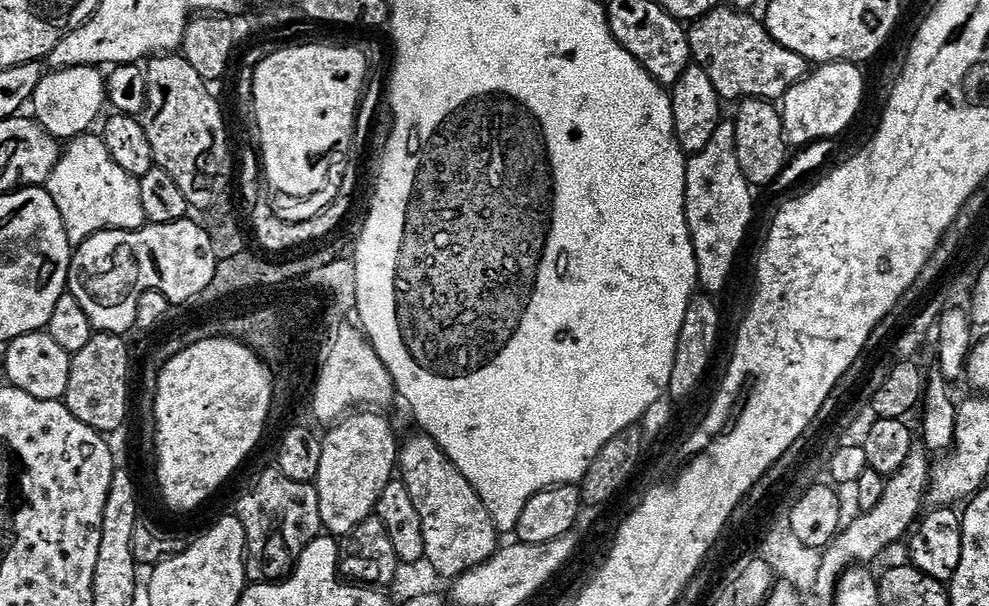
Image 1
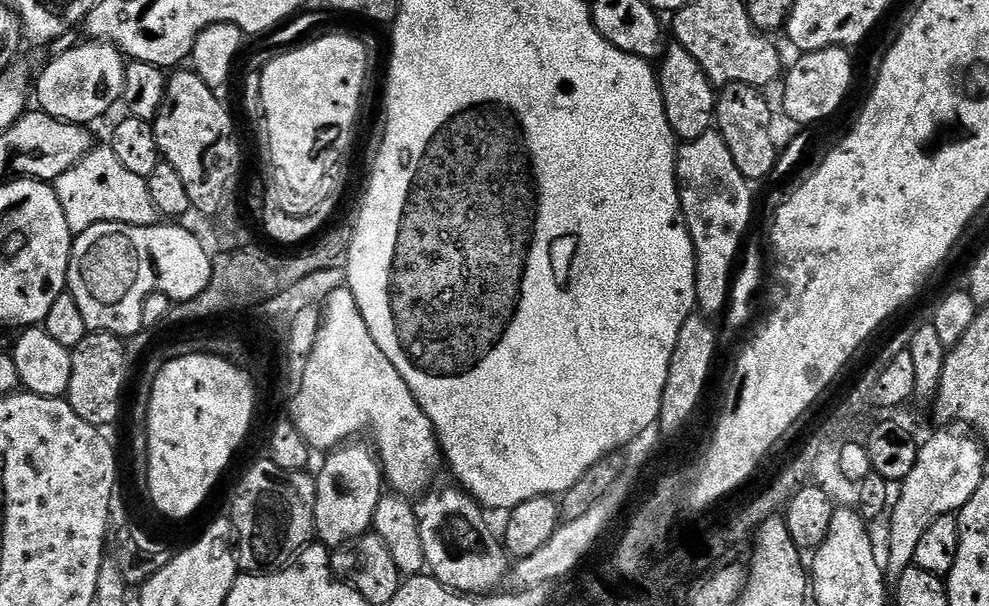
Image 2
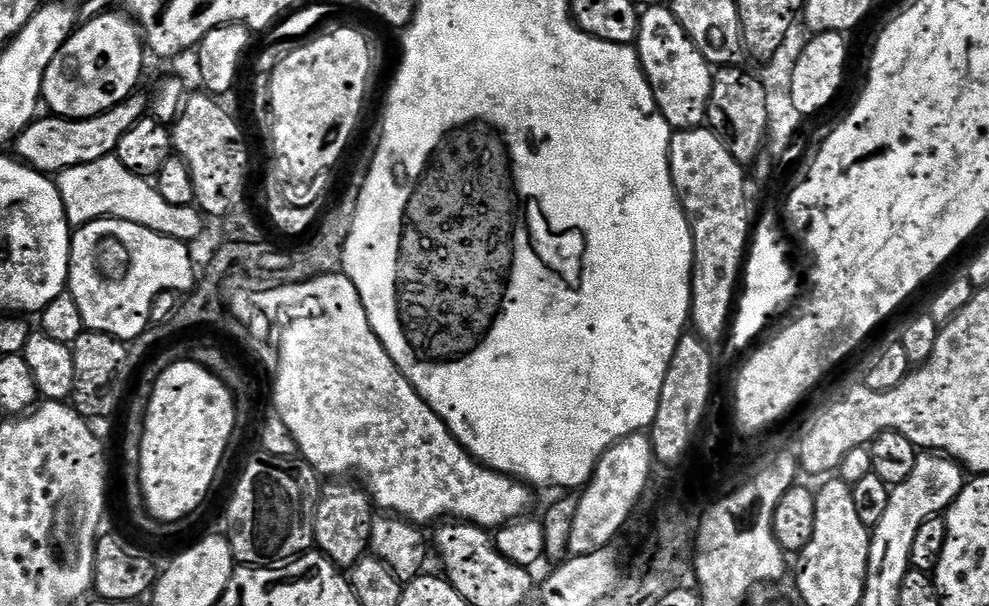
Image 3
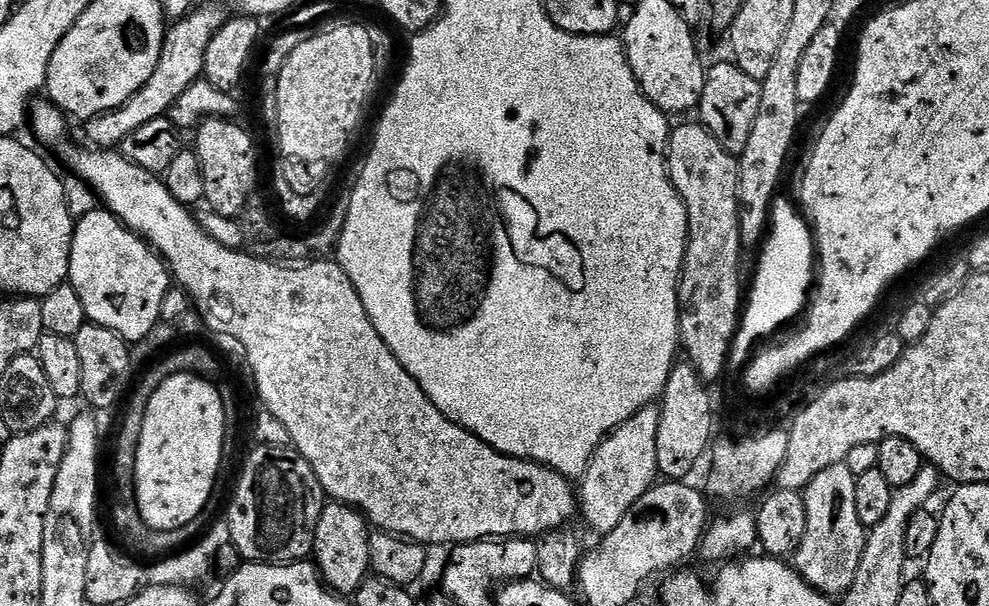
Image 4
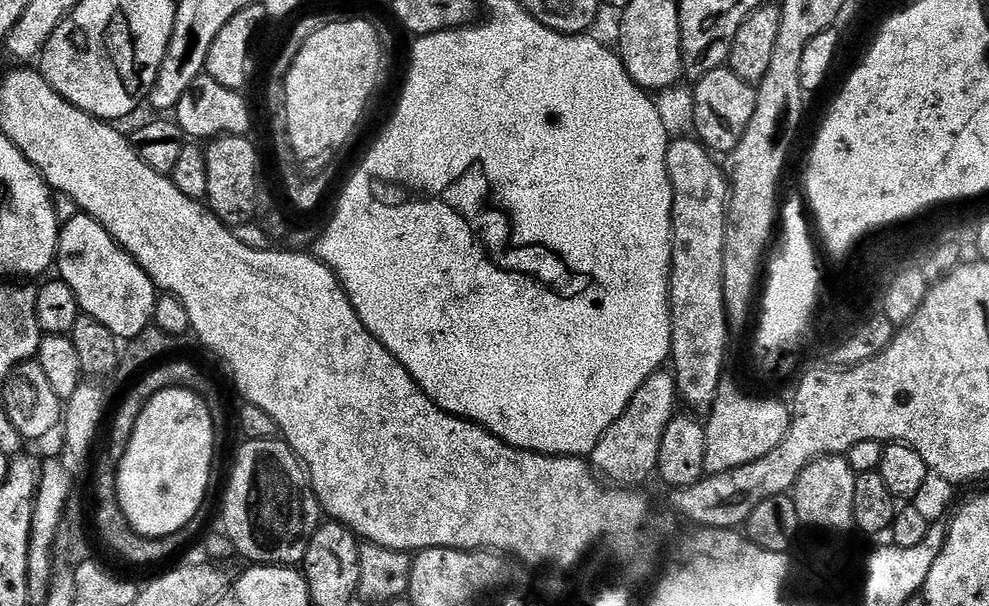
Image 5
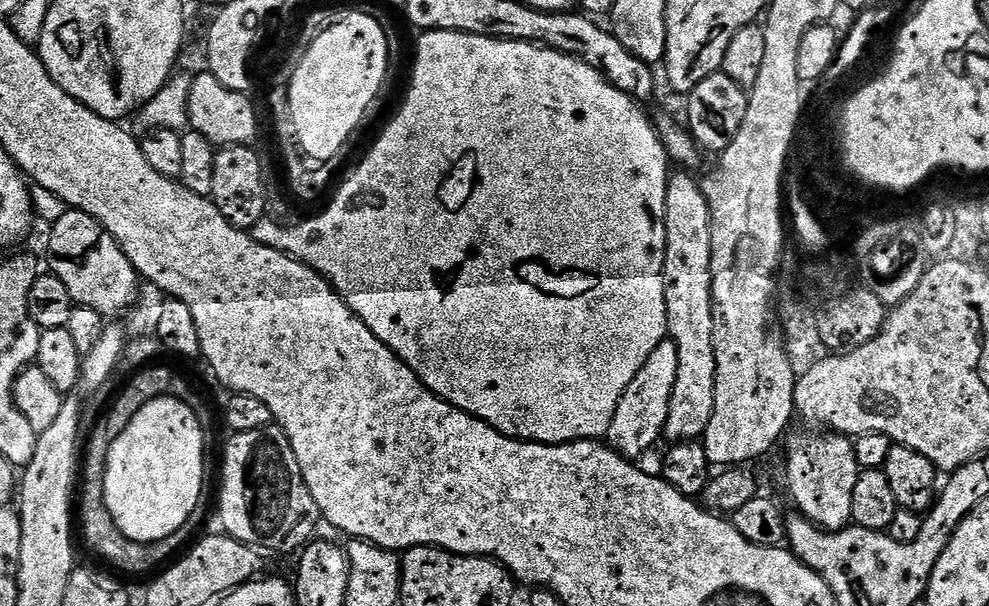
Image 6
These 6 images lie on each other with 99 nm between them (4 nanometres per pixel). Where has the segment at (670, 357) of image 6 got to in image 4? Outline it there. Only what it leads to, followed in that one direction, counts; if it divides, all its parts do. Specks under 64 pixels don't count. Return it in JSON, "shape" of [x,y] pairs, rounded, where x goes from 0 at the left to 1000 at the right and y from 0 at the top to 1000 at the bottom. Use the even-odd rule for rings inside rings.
{"shape":[[[656,670],[645,677],[619,711],[601,743],[584,799],[584,838],[590,858],[606,881],[614,881],[629,861],[629,848],[653,815],[665,781],[665,696],[667,675]]]}

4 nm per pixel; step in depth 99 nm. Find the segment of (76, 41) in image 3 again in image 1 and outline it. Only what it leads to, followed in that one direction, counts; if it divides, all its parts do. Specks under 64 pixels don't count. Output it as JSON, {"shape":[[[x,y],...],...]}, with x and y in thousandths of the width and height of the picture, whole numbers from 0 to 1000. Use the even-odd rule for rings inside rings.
{"shape":[[[100,111],[62,112],[44,124],[38,145],[34,149],[30,178],[34,195],[52,224],[62,234],[68,234],[76,231],[78,224],[86,223],[92,213],[89,210],[97,196],[98,200],[102,196],[101,183],[107,178],[108,157],[107,125]]]}

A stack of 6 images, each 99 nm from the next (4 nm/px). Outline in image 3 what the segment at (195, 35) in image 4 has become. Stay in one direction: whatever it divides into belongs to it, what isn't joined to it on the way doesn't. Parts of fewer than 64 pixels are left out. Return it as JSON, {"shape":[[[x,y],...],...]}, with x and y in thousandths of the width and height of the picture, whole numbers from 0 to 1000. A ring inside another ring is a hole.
{"shape":[[[134,155],[111,183],[86,198],[67,198],[64,191],[46,190],[46,198],[33,198],[25,218],[16,226],[15,256],[35,284],[46,287],[60,287],[71,274],[99,267],[99,261],[107,261],[116,252],[119,234],[123,234],[123,221],[130,218],[141,198],[147,196],[151,178],[149,163],[145,165],[142,155]]]}

